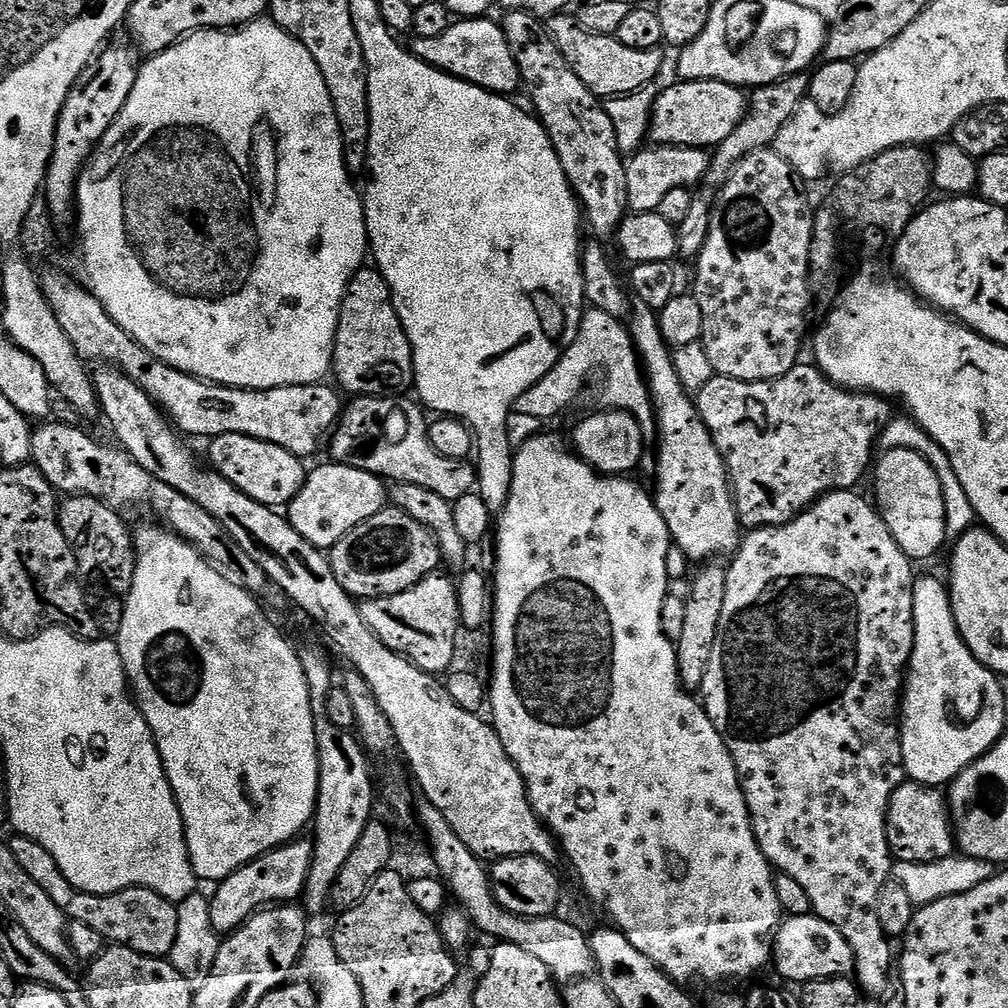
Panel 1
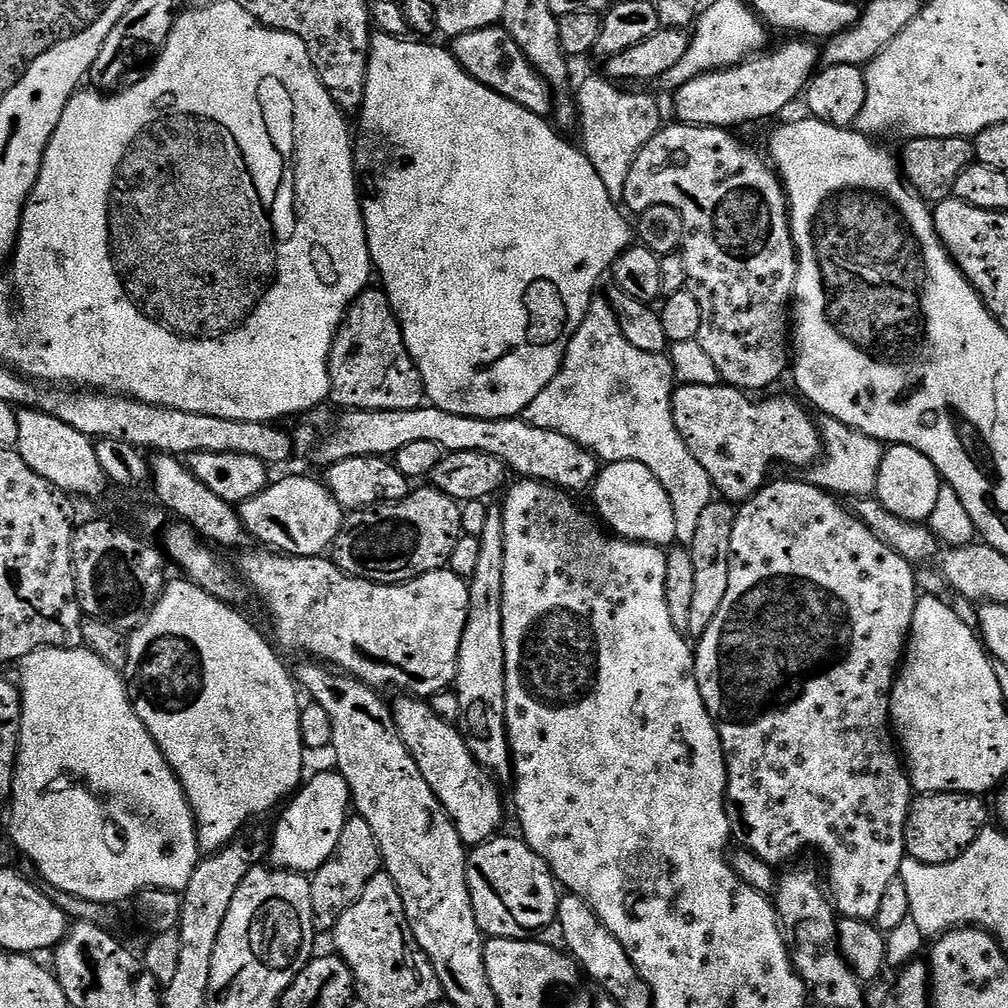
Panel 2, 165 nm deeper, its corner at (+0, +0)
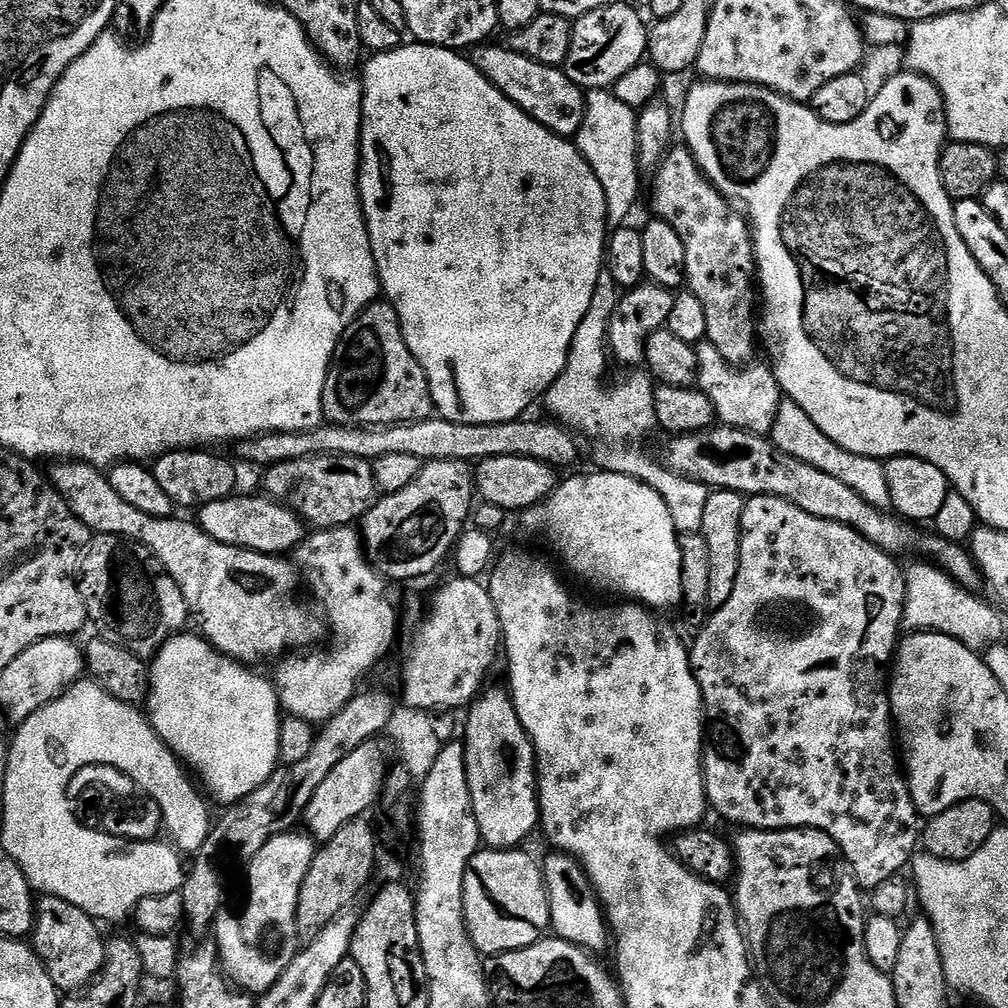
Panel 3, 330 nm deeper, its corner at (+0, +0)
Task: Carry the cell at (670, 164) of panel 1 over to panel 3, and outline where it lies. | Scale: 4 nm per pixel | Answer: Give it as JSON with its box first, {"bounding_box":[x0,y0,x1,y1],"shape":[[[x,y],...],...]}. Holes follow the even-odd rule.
{"bounding_box":[652,146,758,366],"shape":[[[676,146],[664,155],[664,160],[660,163],[660,167],[654,173],[656,181],[652,184],[652,208],[657,217],[666,222],[670,222],[670,226],[674,226],[674,230],[678,230],[678,238],[682,238],[682,246],[686,246],[686,270],[684,278],[686,281],[687,291],[692,292],[698,298],[698,302],[702,302],[702,306],[706,309],[706,340],[712,343],[729,365],[747,366],[751,365],[757,358],[756,344],[758,348],[758,273],[756,270],[756,245],[752,242],[752,229],[749,221],[746,219],[743,211],[735,212],[733,205],[727,200],[709,180],[704,177],[703,170],[698,166],[698,162],[692,157],[692,151],[687,146]]]}

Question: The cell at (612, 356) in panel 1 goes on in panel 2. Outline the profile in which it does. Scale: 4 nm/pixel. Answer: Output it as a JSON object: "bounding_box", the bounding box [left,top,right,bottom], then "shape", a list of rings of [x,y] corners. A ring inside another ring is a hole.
{"bounding_box":[522,298,714,546],"shape":[[[596,298],[588,308],[588,316],[582,326],[578,326],[573,334],[558,374],[546,386],[546,390],[542,390],[542,394],[538,394],[538,398],[526,406],[522,418],[530,422],[530,426],[554,430],[558,434],[566,434],[566,438],[574,438],[574,442],[589,452],[595,452],[604,464],[642,462],[642,466],[647,466],[650,474],[662,482],[662,490],[670,494],[670,502],[674,506],[676,544],[691,546],[700,516],[714,498],[714,489],[710,474],[706,474],[698,458],[686,450],[686,442],[682,442],[682,434],[678,434],[678,426],[674,426],[672,395],[676,393],[677,387],[678,381],[669,357],[664,354],[646,354],[646,350],[630,346],[607,299]]]}

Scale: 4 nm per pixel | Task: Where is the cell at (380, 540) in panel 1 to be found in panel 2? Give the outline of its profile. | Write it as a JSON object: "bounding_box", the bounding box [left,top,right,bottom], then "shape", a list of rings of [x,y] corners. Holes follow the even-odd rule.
{"bounding_box":[330,486,462,584],"shape":[[[427,486],[409,491],[404,500],[396,500],[392,504],[378,504],[371,508],[356,510],[347,517],[336,540],[330,549],[330,559],[343,572],[357,576],[363,580],[372,580],[376,584],[404,584],[408,580],[418,578],[422,574],[430,574],[439,568],[448,566],[450,554],[454,554],[454,546],[458,546],[462,530],[461,505],[435,486]]]}

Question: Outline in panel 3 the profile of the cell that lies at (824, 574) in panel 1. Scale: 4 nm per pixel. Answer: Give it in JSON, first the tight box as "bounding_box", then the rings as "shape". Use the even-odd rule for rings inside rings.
{"bounding_box":[690,496,922,889],"shape":[[[777,496],[745,499],[740,530],[740,565],[738,582],[734,582],[734,594],[730,594],[730,602],[726,602],[726,606],[711,613],[708,625],[701,630],[696,645],[693,643],[690,648],[692,673],[704,699],[704,715],[710,725],[711,739],[713,736],[718,743],[728,747],[705,747],[704,789],[708,795],[708,807],[722,819],[732,824],[741,824],[739,827],[744,830],[816,828],[825,832],[840,848],[841,856],[847,860],[861,889],[877,888],[882,886],[882,882],[899,877],[903,868],[905,871],[910,857],[917,851],[922,840],[922,817],[916,811],[908,781],[898,763],[892,701],[888,698],[886,687],[886,669],[893,663],[904,622],[905,569],[899,568],[896,565],[899,563],[893,557],[862,538],[862,534],[850,526],[830,522],[826,518],[814,518],[814,514],[806,514],[806,510],[798,510],[798,506]]]}

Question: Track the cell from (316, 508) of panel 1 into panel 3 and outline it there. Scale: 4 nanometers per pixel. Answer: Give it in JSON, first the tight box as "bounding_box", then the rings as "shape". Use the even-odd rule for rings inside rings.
{"bounding_box":[198,494,306,554],"shape":[[[233,494],[225,500],[203,504],[198,509],[198,523],[202,531],[226,546],[238,546],[255,552],[288,554],[300,547],[306,535],[306,524],[295,512],[264,494],[240,495]]]}

